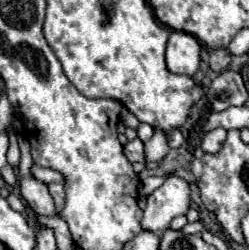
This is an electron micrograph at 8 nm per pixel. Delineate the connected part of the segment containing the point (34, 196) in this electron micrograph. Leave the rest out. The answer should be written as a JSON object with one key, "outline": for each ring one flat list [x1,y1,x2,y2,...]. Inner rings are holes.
{"outline":[[18,134,18,144,20,144,20,152,22,152,22,160,20,160,20,194,26,200,26,204,38,214,38,216,54,216,56,214,56,204,46,188,46,184,34,180,30,176,30,166,32,166,32,156,30,156,30,146,28,140,24,136]]}

